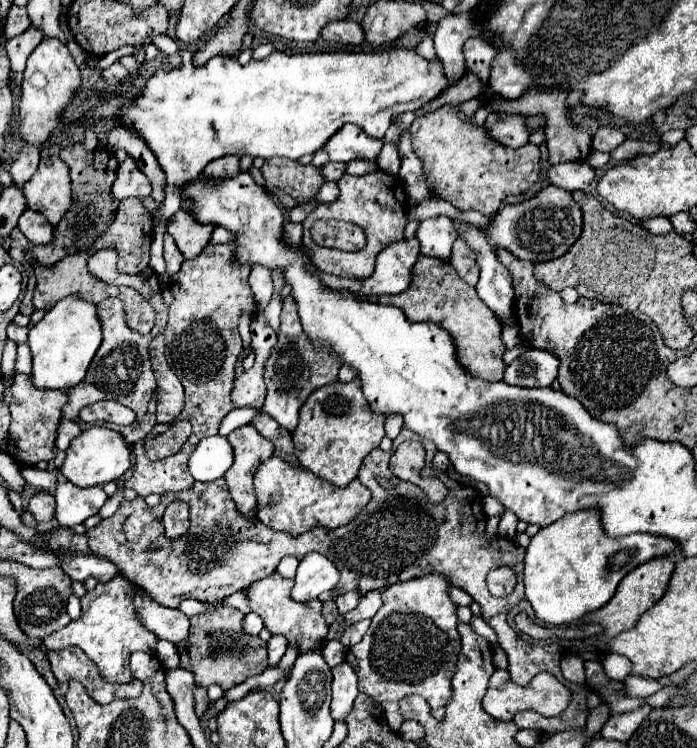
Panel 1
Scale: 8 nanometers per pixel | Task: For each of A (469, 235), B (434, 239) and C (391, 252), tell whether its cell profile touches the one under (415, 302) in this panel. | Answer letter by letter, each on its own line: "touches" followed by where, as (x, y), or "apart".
A: touches (488, 306)
B: touches (433, 256)
C: touches (407, 287)

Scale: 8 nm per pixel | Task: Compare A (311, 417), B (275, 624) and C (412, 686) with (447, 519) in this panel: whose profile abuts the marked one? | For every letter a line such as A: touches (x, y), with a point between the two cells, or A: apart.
A: touches (363, 459)
B: touches (260, 579)
C: touches (419, 577)

